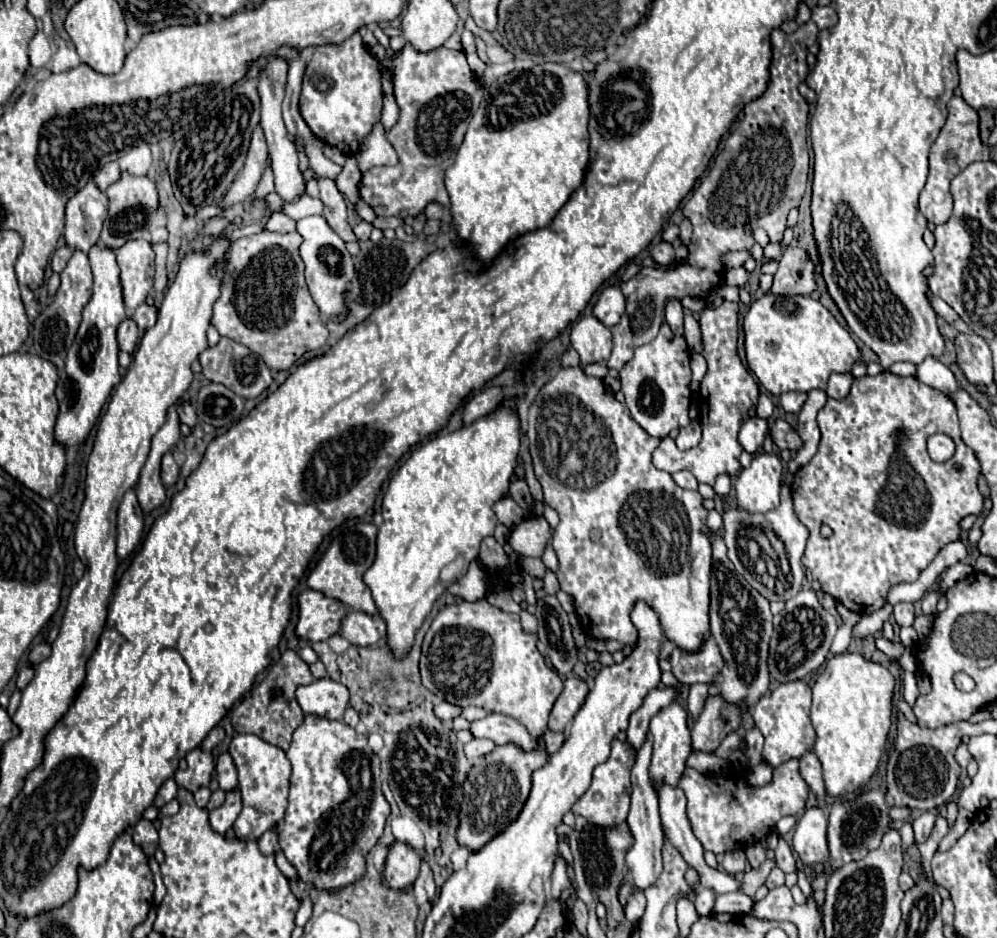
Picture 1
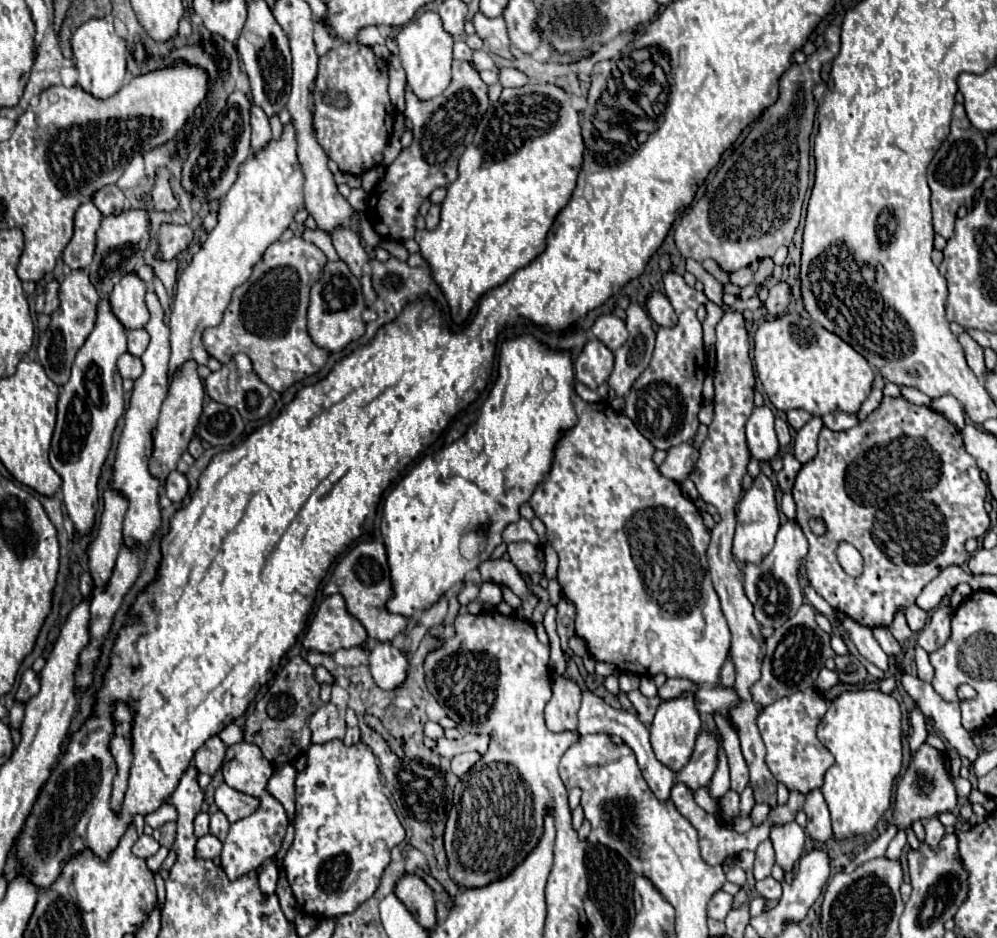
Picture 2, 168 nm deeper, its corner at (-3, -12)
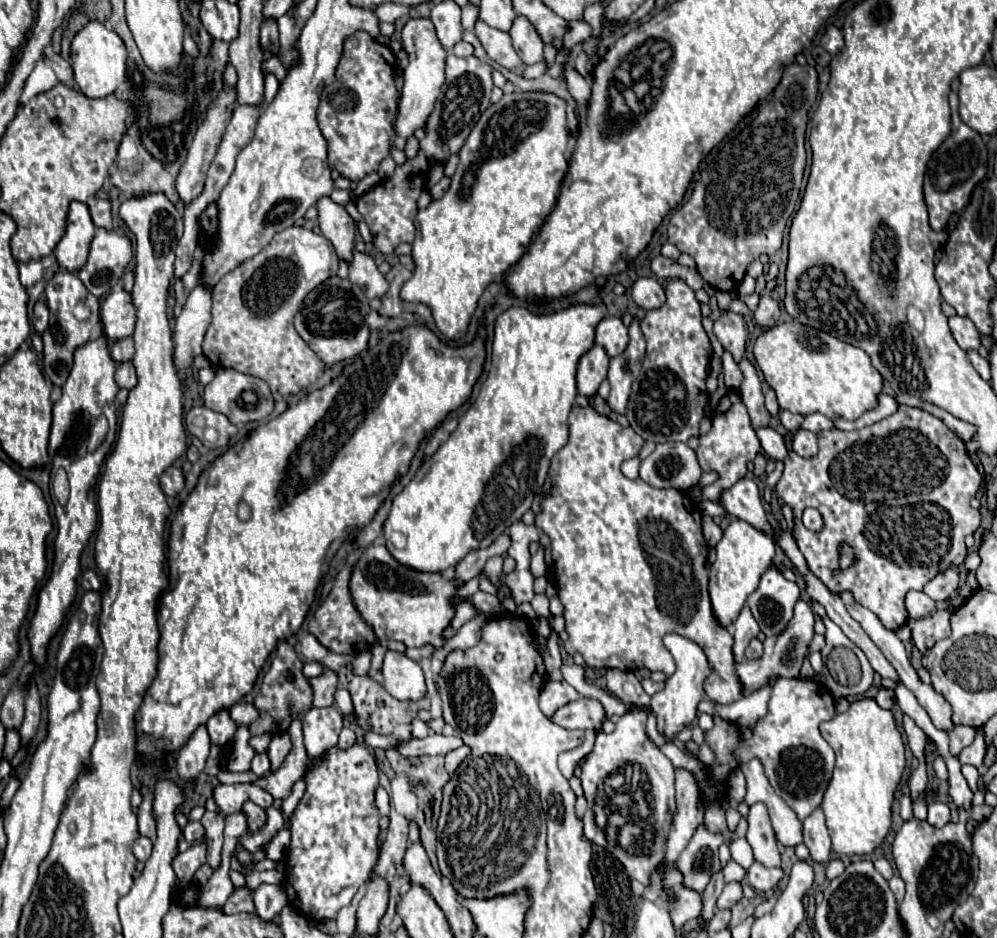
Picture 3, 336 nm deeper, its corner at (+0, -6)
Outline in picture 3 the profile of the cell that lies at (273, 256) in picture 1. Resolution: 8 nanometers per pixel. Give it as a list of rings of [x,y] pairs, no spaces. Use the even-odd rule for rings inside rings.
[[[287,227],[253,259],[221,277],[213,289],[213,321],[205,333],[203,355],[215,367],[231,367],[265,379],[279,395],[297,395],[325,369],[321,359],[293,329],[293,317],[309,291],[337,273],[335,247],[305,227]]]

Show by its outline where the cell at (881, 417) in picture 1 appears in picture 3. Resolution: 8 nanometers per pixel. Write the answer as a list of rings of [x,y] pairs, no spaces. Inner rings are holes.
[[[901,405],[899,411],[887,419],[881,419],[869,427],[863,427],[863,429],[857,429],[857,431],[839,431],[839,429],[829,429],[829,431],[819,431],[817,433],[817,439],[819,439],[819,453],[811,459],[803,459],[799,457],[797,453],[787,453],[785,457],[785,471],[783,471],[783,477],[779,479],[777,487],[775,487],[775,495],[777,499],[785,501],[785,505],[789,505],[793,509],[793,521],[795,521],[795,527],[793,527],[793,535],[795,535],[795,541],[801,549],[801,553],[805,555],[811,571],[825,583],[835,583],[841,587],[841,589],[851,589],[855,599],[871,609],[879,619],[881,623],[891,629],[891,631],[897,631],[899,627],[905,625],[909,613],[905,609],[905,593],[909,589],[923,589],[927,581],[931,581],[937,573],[949,569],[949,567],[959,567],[963,561],[965,561],[965,555],[967,555],[967,547],[965,547],[965,535],[973,535],[975,529],[979,527],[979,509],[973,509],[969,505],[971,497],[975,497],[975,493],[979,491],[981,487],[981,475],[977,471],[977,467],[973,465],[967,449],[965,449],[965,443],[951,431],[947,429],[947,425],[933,417],[931,413],[923,411],[923,409],[915,409],[915,407],[907,407],[907,405]],[[807,507],[815,507],[821,515],[823,515],[823,529],[819,533],[815,531],[809,531],[807,527],[803,527],[801,523],[801,515],[803,515],[803,509]],[[839,545],[851,545],[855,549],[855,563],[851,567],[847,567],[845,571],[839,571],[835,577],[833,577],[833,571],[839,567]]]

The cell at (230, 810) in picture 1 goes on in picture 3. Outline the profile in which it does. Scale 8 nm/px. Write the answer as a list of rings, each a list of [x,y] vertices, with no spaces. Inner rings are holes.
[[[193,843],[187,851],[179,853],[173,861],[173,869],[179,881],[191,881],[195,871],[205,863],[205,853],[207,847],[205,843]]]

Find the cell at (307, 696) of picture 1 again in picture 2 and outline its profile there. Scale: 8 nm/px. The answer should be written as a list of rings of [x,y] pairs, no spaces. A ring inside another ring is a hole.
[[[332,701],[320,705],[316,713],[308,719],[308,727],[312,731],[312,743],[326,743],[332,739],[344,739],[346,723],[344,709],[336,707]]]

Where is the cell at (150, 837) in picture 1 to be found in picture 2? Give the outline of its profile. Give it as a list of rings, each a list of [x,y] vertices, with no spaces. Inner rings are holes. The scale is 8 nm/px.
[[[142,835],[142,837],[138,837],[138,841],[136,841],[134,847],[132,847],[134,855],[138,855],[138,857],[142,857],[142,859],[152,857],[158,849],[160,849],[158,841],[156,841],[154,837],[150,837],[150,835]]]

